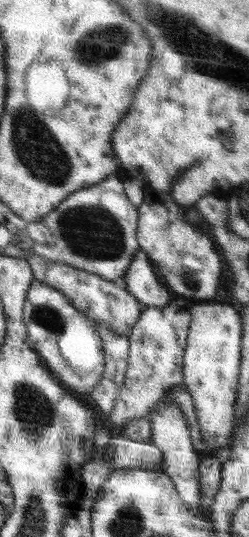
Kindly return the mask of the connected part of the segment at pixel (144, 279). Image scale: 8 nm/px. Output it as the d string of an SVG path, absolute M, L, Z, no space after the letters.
M140 248L136 250L126 276L122 278L126 291L136 297L145 307L162 308L170 304L170 292L158 282L149 258Z

